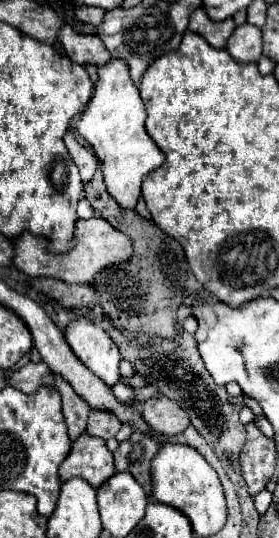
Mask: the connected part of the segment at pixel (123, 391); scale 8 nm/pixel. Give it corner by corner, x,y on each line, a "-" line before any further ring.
119,382
119,384
111,386
111,394
113,394
113,396
117,396
117,400
119,400
119,402
127,402
127,400
133,400
131,392
133,392
133,388
131,388
129,384
123,384
123,382

